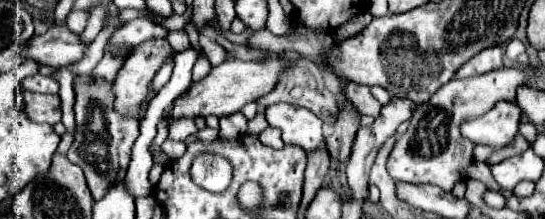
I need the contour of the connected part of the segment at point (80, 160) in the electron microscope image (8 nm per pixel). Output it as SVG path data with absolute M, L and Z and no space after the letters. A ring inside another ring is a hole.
M76 76L74 78L74 92L76 92L76 134L72 148L68 150L68 160L84 170L88 188L94 200L100 200L108 188L124 178L128 162L130 162L130 148L138 138L138 120L124 118L124 114L116 114L112 98L112 80L92 82L92 76Z

